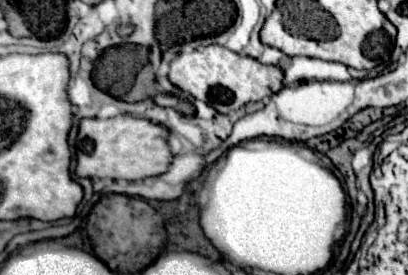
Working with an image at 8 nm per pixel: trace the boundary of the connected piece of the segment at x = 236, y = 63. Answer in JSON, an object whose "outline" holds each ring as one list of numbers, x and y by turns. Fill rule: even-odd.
{"outline":[[197,38,182,45,181,52,170,63,168,79,178,89,212,105,218,113,236,111,248,101,262,101,264,97,282,89,284,73,278,67,264,65,246,55,238,55,222,45,210,44,201,50,200,41,200,38]]}

